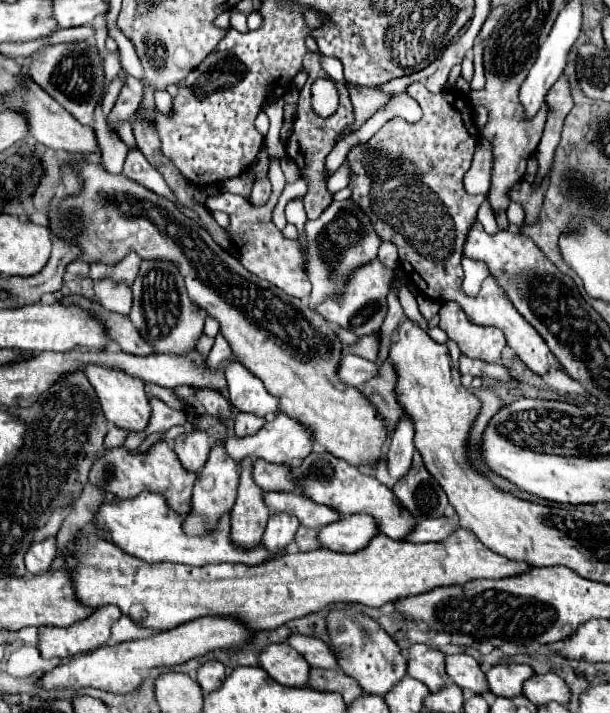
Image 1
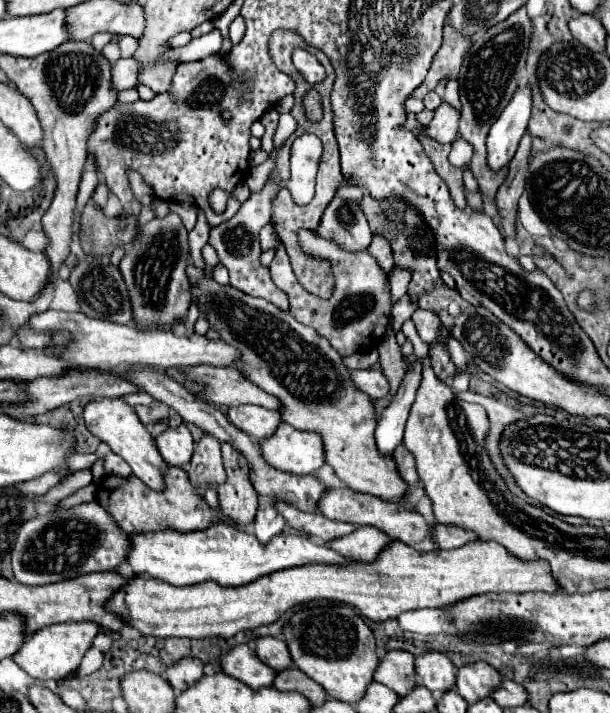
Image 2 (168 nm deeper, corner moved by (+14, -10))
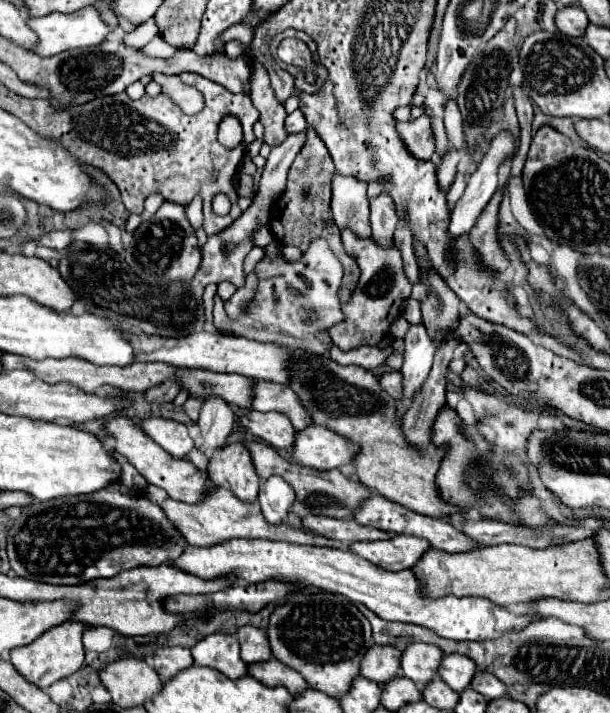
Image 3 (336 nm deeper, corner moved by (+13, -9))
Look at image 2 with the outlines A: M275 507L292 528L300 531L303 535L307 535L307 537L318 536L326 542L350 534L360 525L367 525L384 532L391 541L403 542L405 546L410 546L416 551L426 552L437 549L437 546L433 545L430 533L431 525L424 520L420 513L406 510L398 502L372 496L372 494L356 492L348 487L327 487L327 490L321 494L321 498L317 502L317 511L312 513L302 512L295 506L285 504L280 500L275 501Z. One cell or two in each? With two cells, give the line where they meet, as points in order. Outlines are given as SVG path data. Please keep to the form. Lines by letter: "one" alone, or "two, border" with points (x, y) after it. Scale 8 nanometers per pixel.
A: two, border (317, 511), (329, 519), (354, 523), (357, 526)

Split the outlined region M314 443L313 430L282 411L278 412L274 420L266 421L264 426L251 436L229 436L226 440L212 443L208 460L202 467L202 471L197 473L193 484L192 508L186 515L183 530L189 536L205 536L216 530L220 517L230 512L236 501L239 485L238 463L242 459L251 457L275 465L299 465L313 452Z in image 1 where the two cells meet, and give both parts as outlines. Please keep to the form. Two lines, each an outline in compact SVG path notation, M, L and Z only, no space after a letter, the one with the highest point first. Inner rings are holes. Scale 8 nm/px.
M280 411L274 420L266 421L264 426L255 434L251 434L251 436L229 436L226 440L223 440L223 448L226 453L229 453L231 459L237 463L240 463L246 457L251 457L253 459L263 459L270 463L275 463L275 465L293 466L299 465L313 452L312 445L314 443L314 435L311 428Z
M223 441L212 443L208 460L202 471L197 473L193 484L192 508L183 524L183 530L189 536L205 536L212 534L218 521L226 512L230 512L236 501L239 485L238 463L231 459L223 448Z

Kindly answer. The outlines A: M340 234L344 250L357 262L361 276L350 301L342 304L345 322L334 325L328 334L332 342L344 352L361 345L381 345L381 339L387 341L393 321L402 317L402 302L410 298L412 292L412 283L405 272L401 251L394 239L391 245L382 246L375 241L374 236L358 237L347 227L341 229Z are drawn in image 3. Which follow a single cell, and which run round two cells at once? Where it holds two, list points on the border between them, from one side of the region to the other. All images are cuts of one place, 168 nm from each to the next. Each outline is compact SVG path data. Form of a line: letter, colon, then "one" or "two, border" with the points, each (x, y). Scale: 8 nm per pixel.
A: one

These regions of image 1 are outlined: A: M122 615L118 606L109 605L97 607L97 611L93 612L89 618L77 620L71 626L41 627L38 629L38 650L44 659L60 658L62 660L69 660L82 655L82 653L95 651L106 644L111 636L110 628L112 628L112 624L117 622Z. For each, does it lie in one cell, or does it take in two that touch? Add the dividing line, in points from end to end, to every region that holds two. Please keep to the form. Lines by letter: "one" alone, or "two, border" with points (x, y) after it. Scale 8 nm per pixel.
A: one

